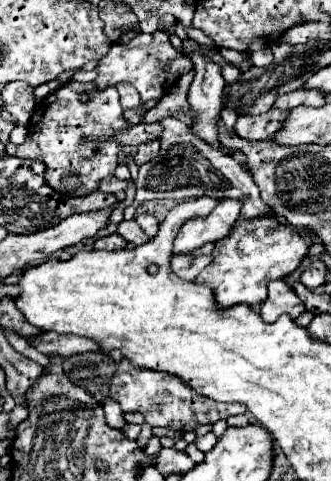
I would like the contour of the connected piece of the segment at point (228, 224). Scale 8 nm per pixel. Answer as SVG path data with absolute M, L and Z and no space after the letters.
M222 199L222 203L208 217L190 219L180 227L180 231L174 239L172 253L174 255L190 255L192 251L200 249L206 243L220 241L232 229L238 215L240 215L238 201Z

